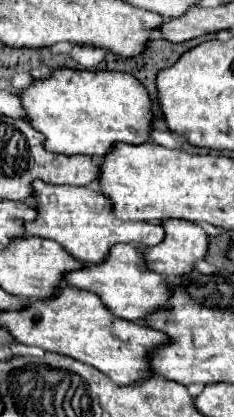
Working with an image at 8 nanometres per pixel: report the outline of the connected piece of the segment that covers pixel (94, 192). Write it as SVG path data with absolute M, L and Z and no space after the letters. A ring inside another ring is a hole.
M34 180L34 200L36 200L36 220L26 222L24 230L26 236L40 236L40 238L52 238L58 242L70 256L96 264L98 260L104 260L108 254L108 248L118 242L126 244L138 244L138 246L152 246L158 244L164 238L164 230L158 228L158 224L150 222L124 222L112 216L110 202L100 194L98 186L54 186L46 184L44 180Z

